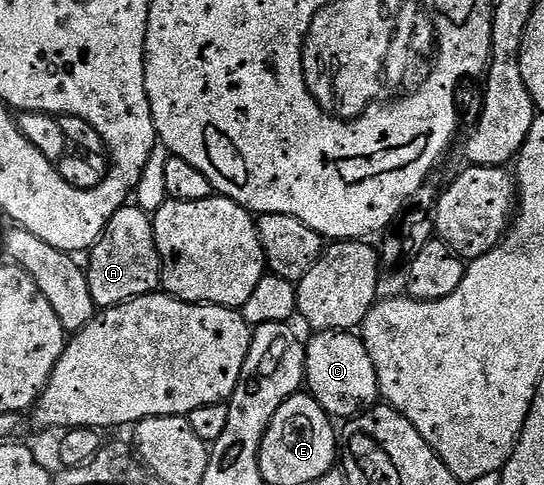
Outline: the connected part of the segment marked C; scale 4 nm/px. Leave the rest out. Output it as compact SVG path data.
M317 331L312 336L305 345L305 385L330 418L352 419L378 404L379 383L375 375L375 363L371 363L371 355L367 355L367 347L360 336L353 331Z

